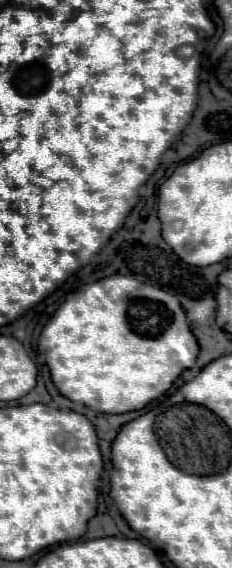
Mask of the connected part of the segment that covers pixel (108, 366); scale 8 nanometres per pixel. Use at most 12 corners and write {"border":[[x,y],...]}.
{"border":[[132,276],[67,294],[40,334],[64,398],[142,410],[192,368],[176,296]]}

